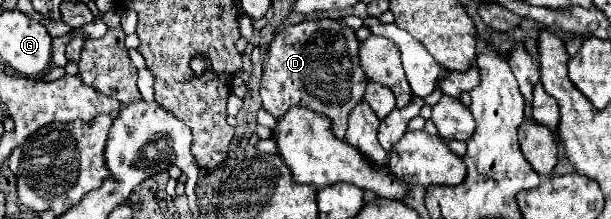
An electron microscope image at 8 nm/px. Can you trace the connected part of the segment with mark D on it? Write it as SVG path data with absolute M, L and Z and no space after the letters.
M304 20L284 28L270 42L270 60L264 66L260 96L264 108L274 116L284 116L290 106L304 106L332 120L334 134L344 140L348 114L362 102L366 76L358 62L358 38L352 28L326 30L314 20Z

